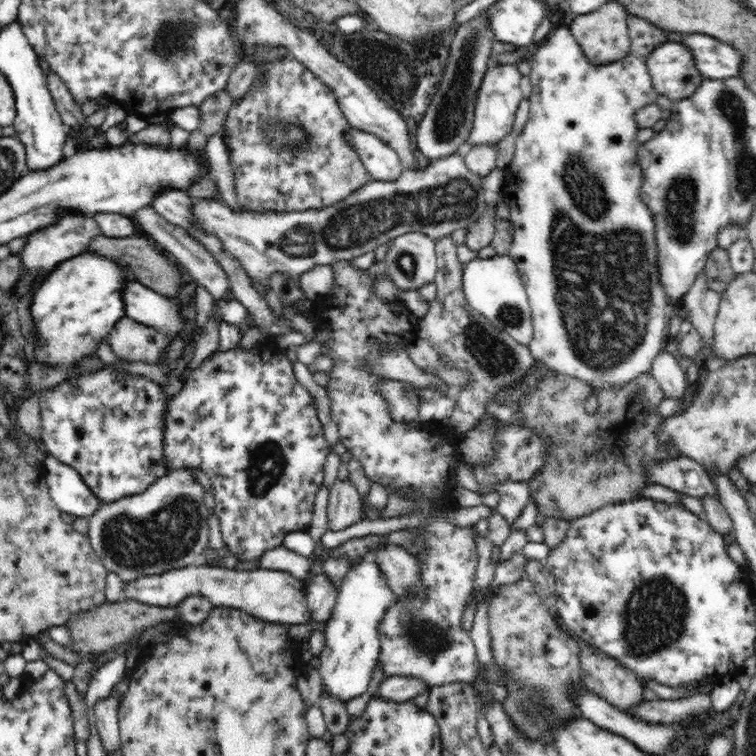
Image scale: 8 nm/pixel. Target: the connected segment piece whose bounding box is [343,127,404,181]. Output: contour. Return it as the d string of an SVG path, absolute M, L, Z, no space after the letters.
M350 127L343 137L355 148L371 180L393 181L401 175L404 168L398 153L378 135Z

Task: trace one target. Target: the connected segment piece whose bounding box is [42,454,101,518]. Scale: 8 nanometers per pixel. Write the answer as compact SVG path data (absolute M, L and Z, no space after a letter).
M45 454L42 463L48 492L58 510L77 517L90 518L101 500L90 490L80 473L72 466Z

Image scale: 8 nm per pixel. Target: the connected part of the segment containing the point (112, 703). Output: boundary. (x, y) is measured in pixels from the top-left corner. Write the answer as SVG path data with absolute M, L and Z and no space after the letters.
M104 698L94 704L95 726L105 751L112 754L121 747L119 735L119 709L116 698Z

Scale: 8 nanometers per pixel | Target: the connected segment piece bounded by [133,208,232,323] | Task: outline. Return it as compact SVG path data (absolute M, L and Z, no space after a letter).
M154 208L140 210L138 214L133 215L133 218L136 218L138 224L142 225L142 235L149 237L163 252L171 256L176 264L183 269L192 283L201 285L212 296L213 302L215 302L212 314L213 316L217 316L217 321L220 323L222 315L219 301L224 298L227 291L232 291L232 286L230 286L230 281L228 281L222 265L218 265L215 258L212 258L209 250L193 236L190 236L187 230L164 220L161 214L154 212Z

